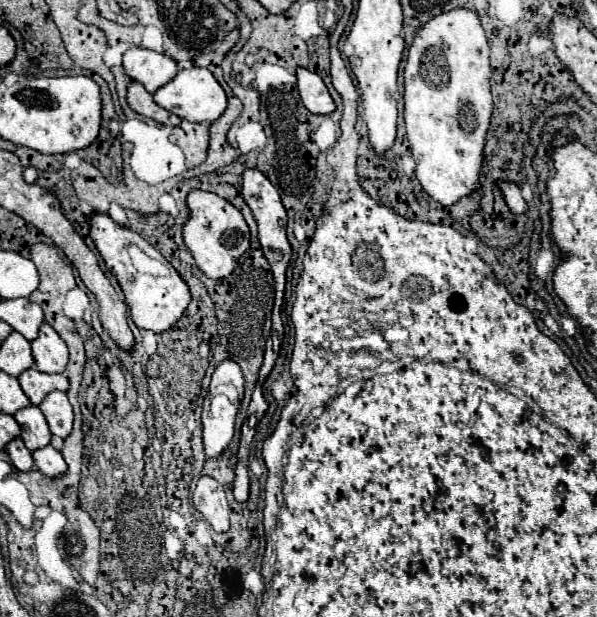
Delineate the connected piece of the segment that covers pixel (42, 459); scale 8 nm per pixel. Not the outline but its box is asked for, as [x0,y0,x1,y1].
[33,444,67,478]

